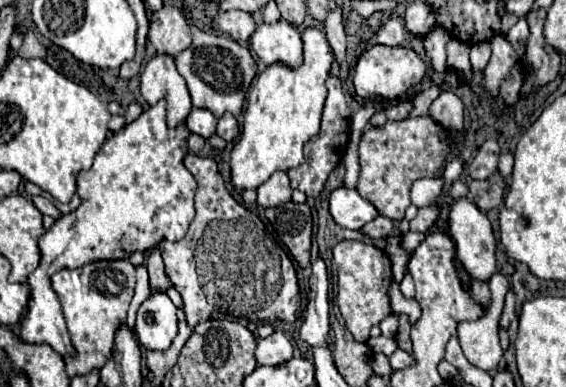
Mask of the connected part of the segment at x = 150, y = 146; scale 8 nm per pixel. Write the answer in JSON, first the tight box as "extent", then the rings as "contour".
{"extent":[19,101,197,357],"contour":[[[159,101],[147,107],[135,121],[127,123],[111,139],[107,139],[105,145],[95,155],[91,169],[81,171],[77,175],[77,195],[81,197],[81,205],[75,211],[61,215],[53,223],[53,227],[47,229],[43,237],[39,239],[41,263],[27,279],[27,285],[31,289],[31,299],[27,305],[27,313],[21,321],[21,331],[19,331],[21,341],[37,343],[37,345],[47,343],[63,357],[75,353],[65,327],[65,317],[59,305],[59,297],[55,297],[55,291],[51,289],[51,277],[59,269],[77,269],[101,259],[107,259],[107,261],[127,259],[133,251],[145,253],[153,249],[155,245],[159,245],[159,241],[163,239],[179,241],[185,237],[189,223],[195,217],[193,197],[197,189],[195,177],[183,165],[183,157],[189,153],[187,149],[189,135],[191,131],[185,127],[185,123],[179,125],[179,129],[171,129],[167,125],[167,103]]]}

